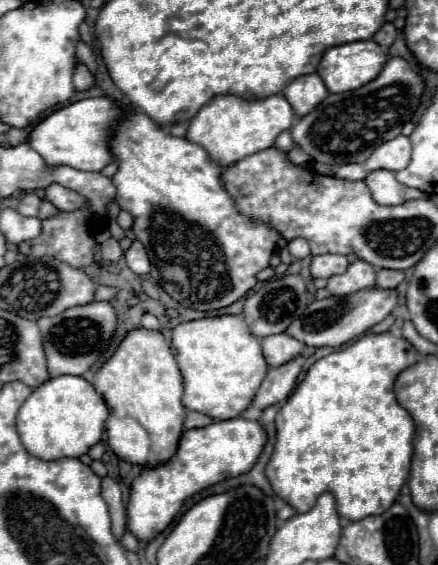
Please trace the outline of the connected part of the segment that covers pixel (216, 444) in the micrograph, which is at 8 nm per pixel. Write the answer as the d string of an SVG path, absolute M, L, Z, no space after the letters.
M232 418L212 422L206 428L184 430L176 456L162 466L144 468L142 474L132 482L128 500L128 530L138 540L150 542L156 534L174 522L176 514L188 498L226 478L246 474L262 454L266 438L268 436L262 424L258 420L246 418Z

